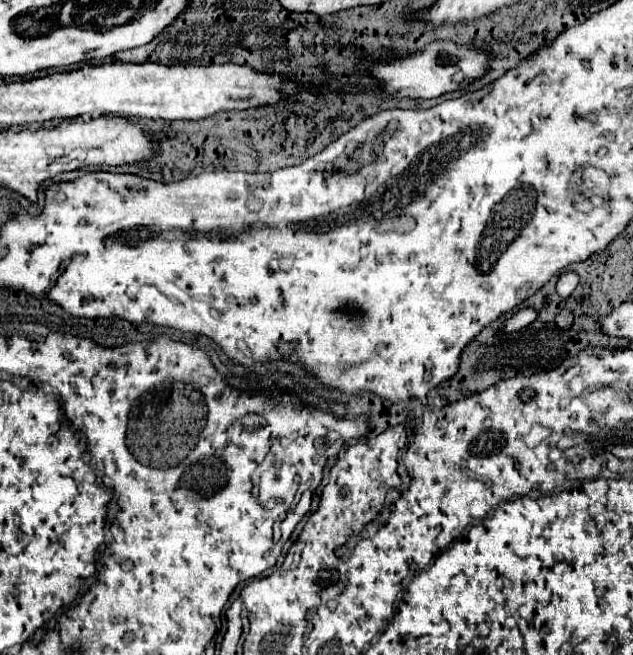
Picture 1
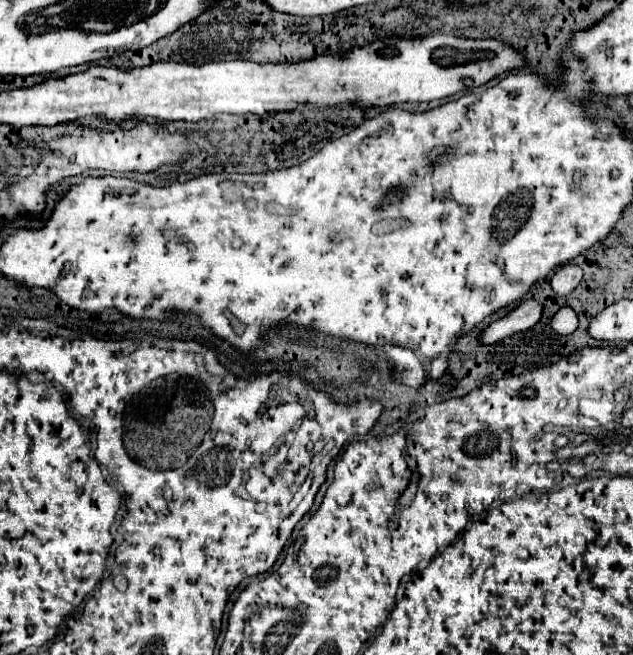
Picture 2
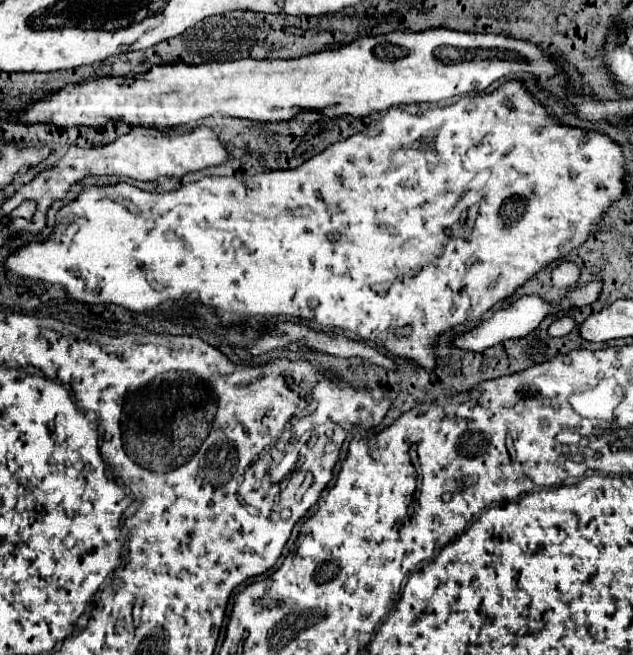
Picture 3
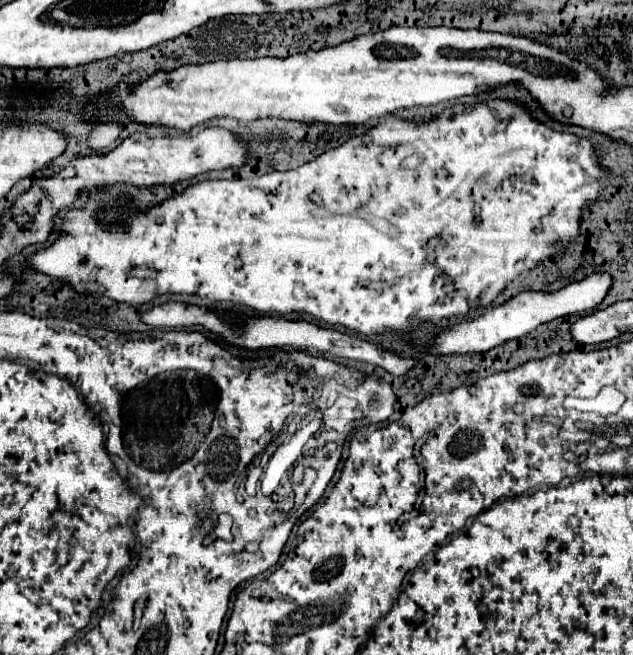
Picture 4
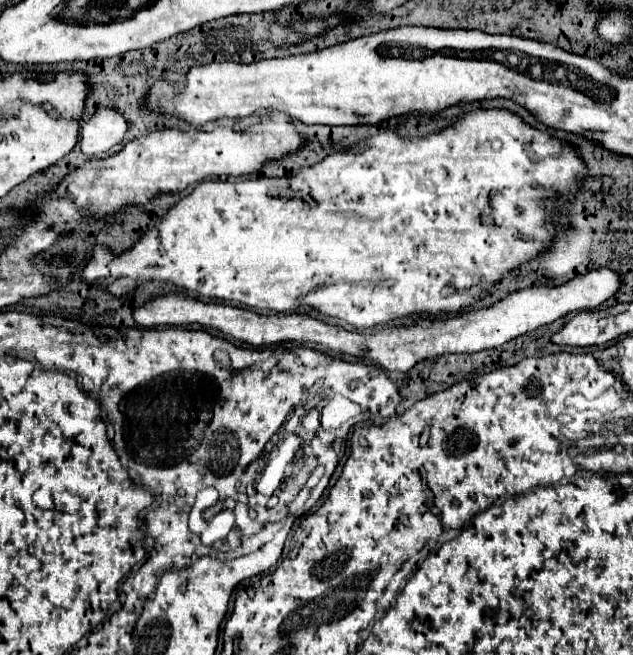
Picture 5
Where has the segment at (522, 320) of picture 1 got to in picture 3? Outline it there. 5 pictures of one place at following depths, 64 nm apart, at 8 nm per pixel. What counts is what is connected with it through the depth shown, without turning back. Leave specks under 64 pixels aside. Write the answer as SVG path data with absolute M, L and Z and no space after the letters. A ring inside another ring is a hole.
M522 296L514 304L498 310L494 316L486 318L478 328L454 340L458 348L482 352L502 340L520 338L532 332L544 316L556 312L558 306L546 304L540 296Z

